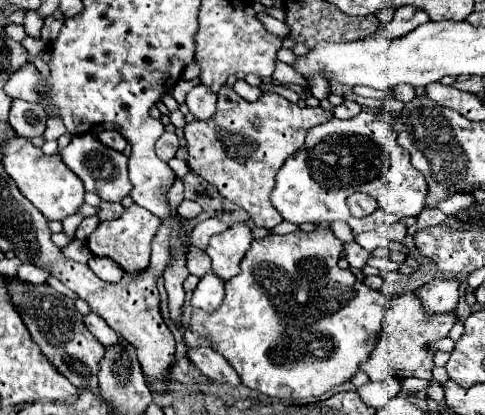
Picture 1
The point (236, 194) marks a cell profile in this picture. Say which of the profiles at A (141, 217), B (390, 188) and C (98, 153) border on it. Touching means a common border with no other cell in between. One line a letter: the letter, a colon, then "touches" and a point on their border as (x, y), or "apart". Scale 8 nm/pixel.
A: apart
B: touches (283, 164)
C: apart

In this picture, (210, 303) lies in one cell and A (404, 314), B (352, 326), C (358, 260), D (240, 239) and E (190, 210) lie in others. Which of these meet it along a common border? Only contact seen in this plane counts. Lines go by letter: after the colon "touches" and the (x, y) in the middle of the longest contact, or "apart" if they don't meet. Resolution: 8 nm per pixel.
A: apart
B: touches (218, 306)
C: apart
D: touches (218, 275)
E: apart

